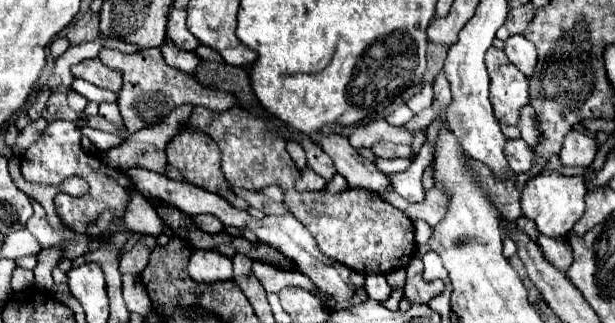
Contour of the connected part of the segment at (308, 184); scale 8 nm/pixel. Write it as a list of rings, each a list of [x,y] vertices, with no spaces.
[[[306,168],[302,176],[295,184],[298,192],[321,190],[327,185],[327,181],[313,170]]]

